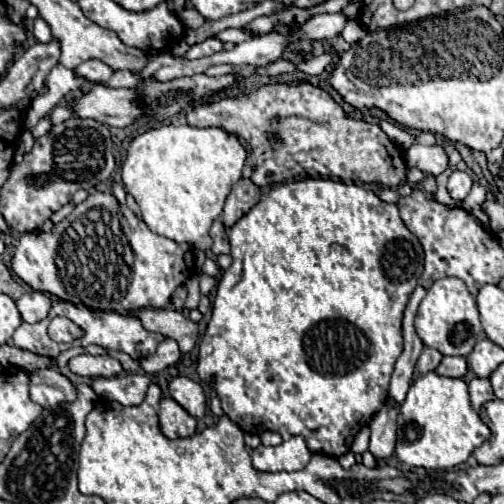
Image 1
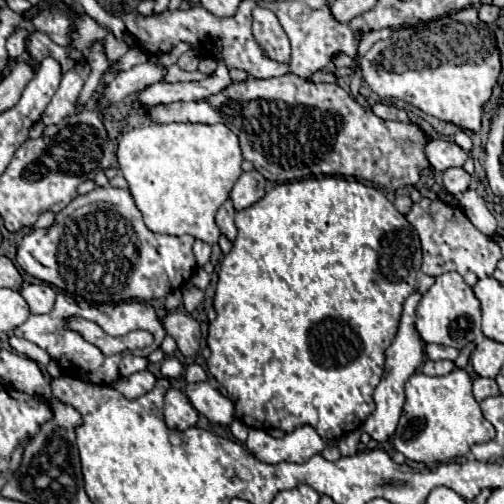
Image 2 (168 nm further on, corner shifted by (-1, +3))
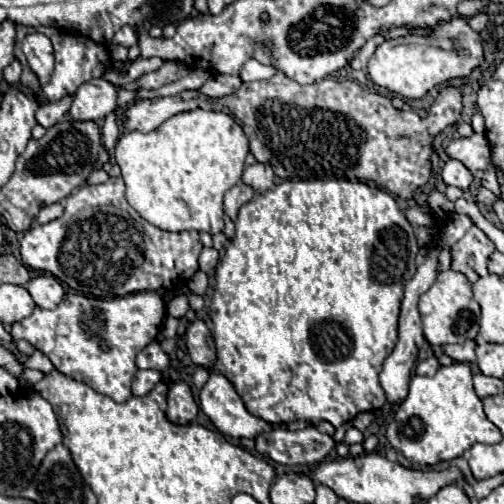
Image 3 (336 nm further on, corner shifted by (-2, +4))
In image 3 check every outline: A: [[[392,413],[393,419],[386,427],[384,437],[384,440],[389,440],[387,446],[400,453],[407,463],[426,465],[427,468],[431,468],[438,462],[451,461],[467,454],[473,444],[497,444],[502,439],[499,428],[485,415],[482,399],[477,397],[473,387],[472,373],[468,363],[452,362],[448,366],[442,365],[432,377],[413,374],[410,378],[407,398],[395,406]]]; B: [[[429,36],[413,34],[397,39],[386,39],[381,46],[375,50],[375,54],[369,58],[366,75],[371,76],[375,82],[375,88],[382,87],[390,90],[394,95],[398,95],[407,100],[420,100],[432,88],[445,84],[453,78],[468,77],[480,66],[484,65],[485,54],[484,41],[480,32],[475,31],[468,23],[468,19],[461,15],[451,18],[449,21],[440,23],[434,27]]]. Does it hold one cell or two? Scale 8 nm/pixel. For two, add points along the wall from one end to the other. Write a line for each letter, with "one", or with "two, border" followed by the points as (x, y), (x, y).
A: one
B: one

